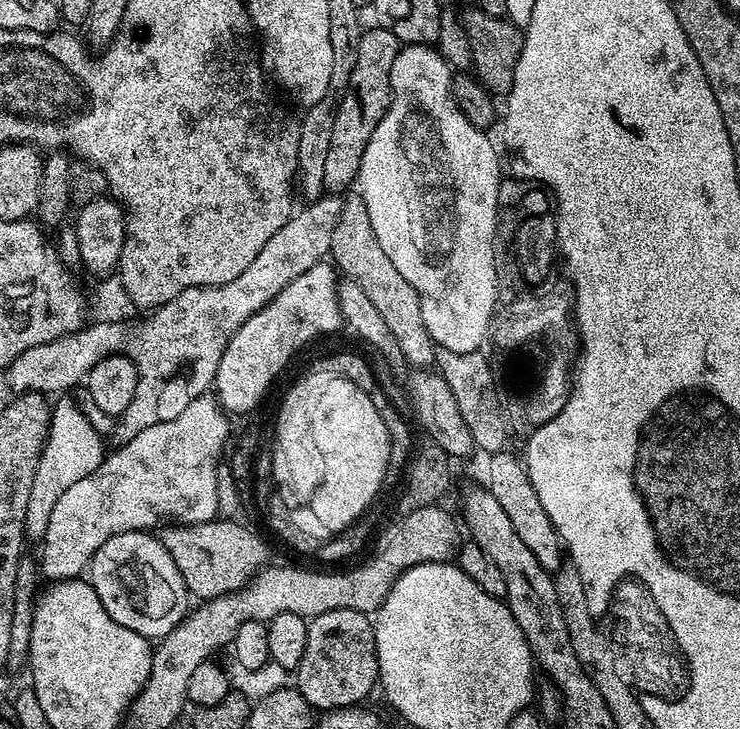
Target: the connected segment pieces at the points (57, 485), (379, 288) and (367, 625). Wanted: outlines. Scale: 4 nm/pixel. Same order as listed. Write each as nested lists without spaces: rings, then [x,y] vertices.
[[[68,394],[61,395],[57,399],[60,401],[51,405],[48,441],[44,443],[44,453],[40,455],[38,470],[34,474],[34,486],[30,490],[30,502],[26,506],[24,531],[29,541],[43,541],[46,526],[50,522],[50,512],[54,510],[58,498],[62,498],[62,494],[66,494],[74,482],[86,478],[86,474],[94,474],[106,455],[106,447],[100,441],[91,418],[70,397]]]
[[[348,194],[343,197],[342,214],[338,214],[338,226],[334,226],[330,260],[345,280],[355,282],[370,298],[370,302],[382,314],[386,322],[386,330],[394,338],[401,357],[409,360],[416,370],[428,370],[435,365],[437,345],[432,343],[430,330],[426,330],[426,322],[422,322],[422,302],[418,302],[418,294],[402,274],[398,274],[394,262],[382,250],[378,237],[374,235],[374,226],[370,226],[370,214],[366,210],[366,202],[362,202],[359,194]]]
[[[326,610],[326,614],[318,614],[308,620],[306,634],[306,654],[302,654],[302,662],[294,670],[295,687],[301,698],[308,703],[309,709],[339,710],[354,708],[365,703],[364,699],[377,687],[380,678],[378,654],[376,653],[376,629],[369,613],[358,610]]]

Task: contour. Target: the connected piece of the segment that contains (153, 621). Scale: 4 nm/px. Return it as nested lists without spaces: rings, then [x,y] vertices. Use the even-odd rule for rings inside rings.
[[[151,531],[123,532],[106,542],[94,554],[90,565],[90,582],[102,598],[102,606],[106,606],[106,614],[114,618],[126,630],[134,630],[149,638],[162,638],[170,634],[184,621],[190,611],[190,593],[186,582],[182,582],[182,574],[178,574],[178,566],[174,566],[174,558],[162,546],[162,542]]]

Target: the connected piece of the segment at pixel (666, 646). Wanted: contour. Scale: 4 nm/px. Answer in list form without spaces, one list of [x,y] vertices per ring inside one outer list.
[[[620,572],[619,578],[612,580],[612,588],[608,588],[608,600],[604,600],[604,608],[592,616],[594,624],[599,627],[606,638],[604,648],[608,649],[612,661],[612,672],[621,680],[634,701],[644,705],[647,700],[661,702],[682,702],[692,696],[692,655],[684,652],[684,644],[678,643],[676,628],[672,628],[672,620],[668,620],[668,612],[664,612],[664,604],[652,592],[652,584],[648,580],[638,578],[636,572]]]

